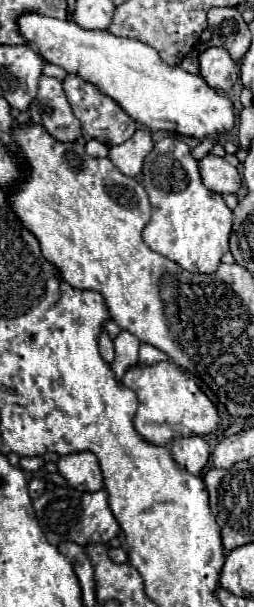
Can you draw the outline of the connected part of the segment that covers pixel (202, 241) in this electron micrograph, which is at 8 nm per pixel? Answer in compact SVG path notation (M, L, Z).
M167 136L155 144L153 152L145 158L143 186L145 186L151 206L153 206L151 222L143 230L145 244L153 252L159 252L161 256L173 260L187 272L213 274L217 270L217 266L221 264L221 256L225 252L229 252L229 234L231 234L231 224L233 224L233 212L227 208L221 194L205 188L205 184L201 182L201 176L199 176L199 164L191 156L189 146L181 138Z

